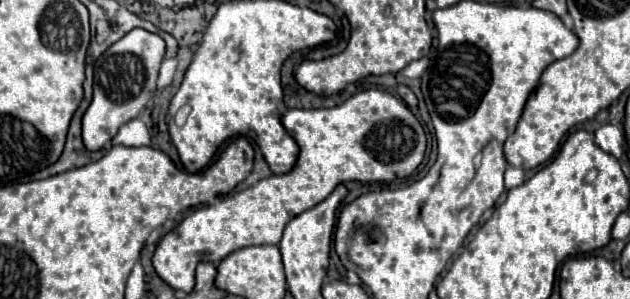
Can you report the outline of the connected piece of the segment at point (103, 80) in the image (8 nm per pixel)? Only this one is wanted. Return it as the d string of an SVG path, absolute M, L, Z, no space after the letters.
M134 28L122 40L114 42L94 62L94 96L82 116L82 140L86 150L100 150L108 144L118 128L136 118L156 90L158 70L164 58L164 40L158 34Z

